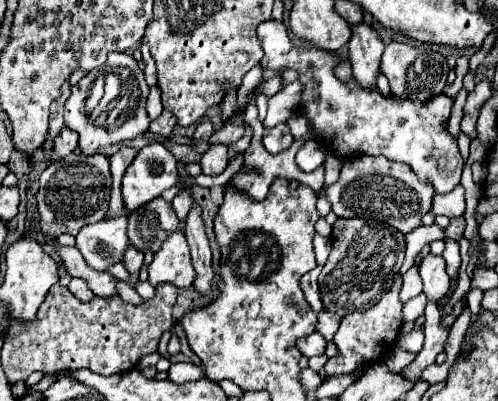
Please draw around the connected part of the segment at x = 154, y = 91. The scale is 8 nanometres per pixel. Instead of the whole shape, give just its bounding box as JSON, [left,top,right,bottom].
[146,87,162,119]

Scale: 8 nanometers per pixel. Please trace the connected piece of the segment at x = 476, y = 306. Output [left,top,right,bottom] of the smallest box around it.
[466,287,482,323]

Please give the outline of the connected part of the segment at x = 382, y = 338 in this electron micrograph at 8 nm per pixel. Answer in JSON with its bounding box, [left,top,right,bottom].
[326,275,402,375]

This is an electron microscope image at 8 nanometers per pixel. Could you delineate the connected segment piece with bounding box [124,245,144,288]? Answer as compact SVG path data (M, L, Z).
M130 245L126 255L124 255L124 267L126 271L130 273L130 285L134 288L135 283L139 280L140 267L142 267L142 261L144 261L144 255L140 251L134 251L134 247Z

